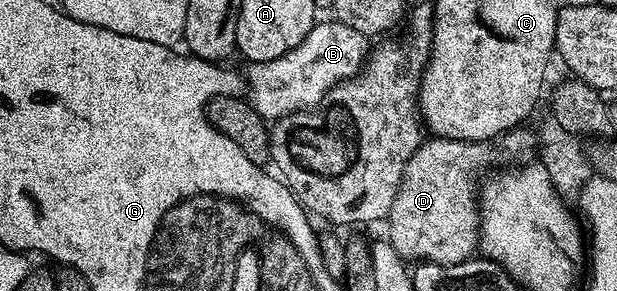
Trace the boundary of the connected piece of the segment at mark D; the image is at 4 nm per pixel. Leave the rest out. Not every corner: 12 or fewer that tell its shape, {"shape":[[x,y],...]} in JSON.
{"shape":[[426,139],[387,239],[406,261],[478,251],[489,142]]}

